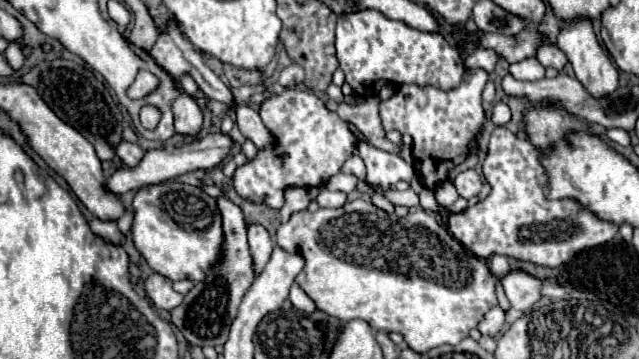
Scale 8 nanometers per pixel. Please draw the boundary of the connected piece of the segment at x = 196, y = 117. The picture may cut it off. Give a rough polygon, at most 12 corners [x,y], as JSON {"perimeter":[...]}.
{"perimeter":[[182,91],[172,105],[174,129],[180,135],[198,135],[202,111]]}

